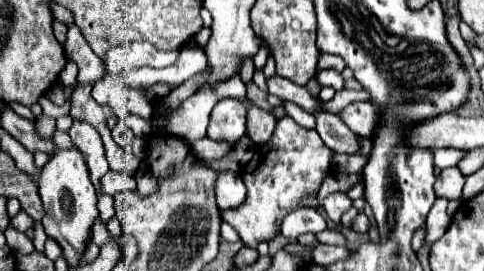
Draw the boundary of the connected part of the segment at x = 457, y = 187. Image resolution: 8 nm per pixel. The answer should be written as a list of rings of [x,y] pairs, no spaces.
[[[448,167],[444,169],[436,183],[434,183],[434,191],[438,197],[444,197],[444,199],[454,199],[454,201],[460,201],[462,199],[462,187],[464,187],[464,175],[460,173],[458,167]]]

